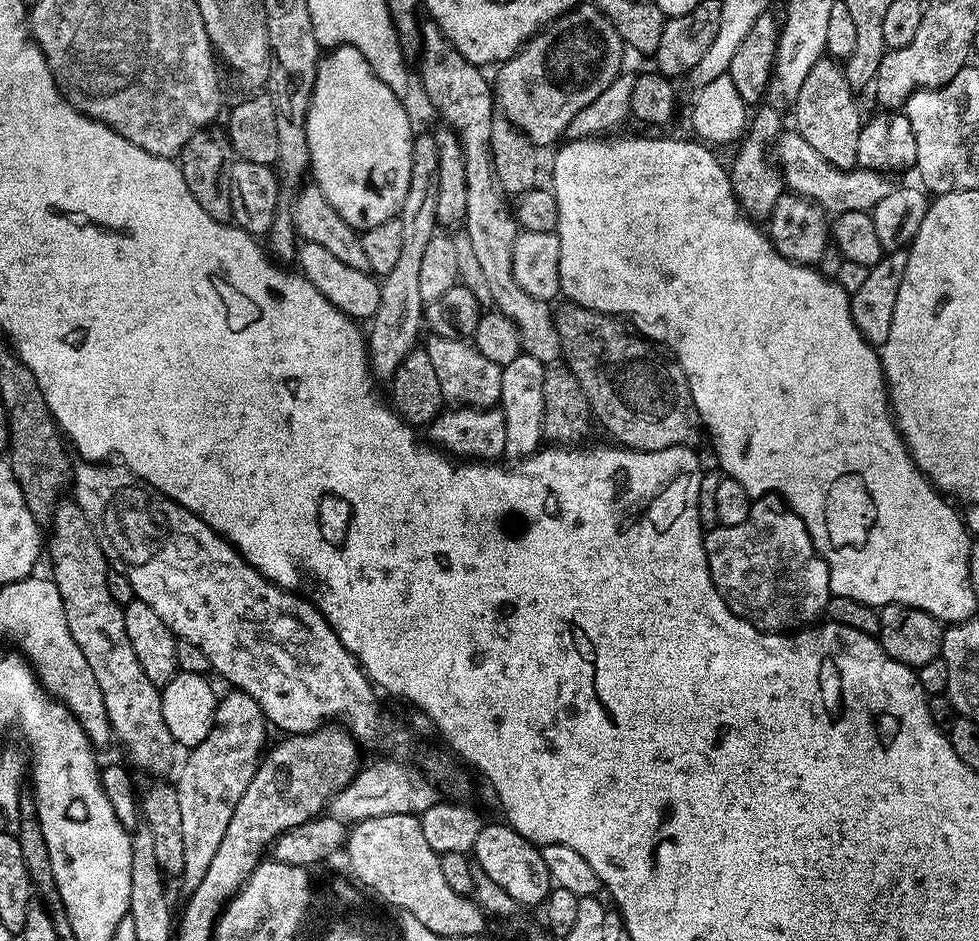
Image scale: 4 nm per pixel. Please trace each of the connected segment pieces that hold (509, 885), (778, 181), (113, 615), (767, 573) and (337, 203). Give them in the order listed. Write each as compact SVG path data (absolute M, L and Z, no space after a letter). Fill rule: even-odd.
M507 822L485 823L476 839L474 860L481 870L490 874L490 878L494 878L494 882L498 882L498 886L502 886L502 890L506 890L506 894L510 894L510 898L516 900L517 905L540 906L548 897L550 881L546 862L540 856L540 848L525 836L517 834L511 824Z
M757 107L751 113L746 135L739 141L740 149L737 150L736 157L733 158L728 168L728 177L736 195L736 201L748 219L753 222L767 222L772 217L778 198L786 190L784 173L777 167L770 155L770 149L775 145L782 131L780 112L776 108L764 107Z
M75 502L57 504L50 521L52 537L47 537L46 552L52 555L51 579L55 581L65 607L70 634L89 662L102 694L111 735L132 759L133 769L141 768L152 778L160 778L172 764L174 741L162 718L161 689L150 678L126 638L124 609L110 598L108 574L110 565L102 546L80 507Z
M771 495L753 499L752 509L750 510L750 515L746 517L746 522L740 523L739 526L719 526L704 533L704 549L706 550L706 562L710 570L710 578L714 582L718 594L724 599L726 606L735 616L742 618L746 622L750 622L759 632L791 634L797 630L803 630L809 626L815 625L817 621L825 615L828 607L828 598L832 595L828 563L826 563L823 556L817 552L814 542L810 538L810 534L802 522L802 518L798 518L798 514L794 514L791 508L784 503L783 499L773 498Z
M344 44L340 48L325 51L321 55L320 62L316 66L314 88L310 94L310 104L306 114L306 142L310 150L310 176L316 187L322 190L326 202L330 202L330 206L334 206L339 216L354 229L363 230L382 226L382 222L393 219L399 213L402 202L406 198L406 190L410 190L410 162L412 161L414 131L412 132L412 120L408 117L408 112L404 107L406 107L405 101L396 97L394 90L390 90L390 86L386 86L386 82L382 82L382 78L374 74L370 62L366 62L362 53L354 50L352 46Z

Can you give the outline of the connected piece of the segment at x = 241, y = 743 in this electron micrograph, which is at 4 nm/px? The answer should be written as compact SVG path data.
M228 690L219 697L210 734L198 746L187 753L180 773L174 779L178 794L178 810L182 814L182 862L185 893L190 894L206 878L222 838L226 838L226 826L234 818L234 806L246 794L250 778L254 778L265 751L264 735L270 732L264 711L250 698L250 694L239 690Z

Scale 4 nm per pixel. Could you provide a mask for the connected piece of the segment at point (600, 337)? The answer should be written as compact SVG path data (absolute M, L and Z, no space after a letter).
M571 302L561 305L555 309L554 323L563 363L578 378L593 417L600 419L613 441L633 452L696 446L700 436L702 440L702 425L680 365L663 360L647 339L631 336L617 317Z

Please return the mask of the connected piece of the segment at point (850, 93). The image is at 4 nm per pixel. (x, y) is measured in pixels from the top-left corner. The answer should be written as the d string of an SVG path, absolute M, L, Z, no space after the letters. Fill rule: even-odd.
M825 58L814 62L814 70L806 74L806 82L802 82L802 90L798 90L794 107L796 107L796 124L795 131L800 133L826 162L830 162L836 168L854 168L857 167L856 159L858 158L858 134L862 123L860 108L856 105L857 93L854 91L848 79L844 76L844 69L837 61L831 58Z

